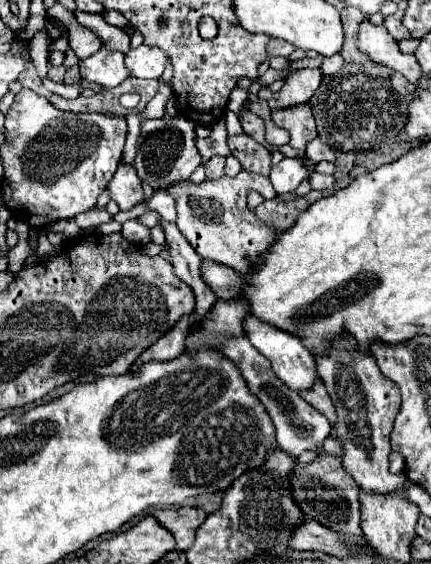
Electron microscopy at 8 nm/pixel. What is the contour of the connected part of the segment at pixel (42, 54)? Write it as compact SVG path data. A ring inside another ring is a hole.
M39 31L33 35L33 39L29 39L29 49L31 49L31 61L37 67L39 77L43 79L47 75L47 55L49 55L49 43L51 43L51 35L47 31Z

